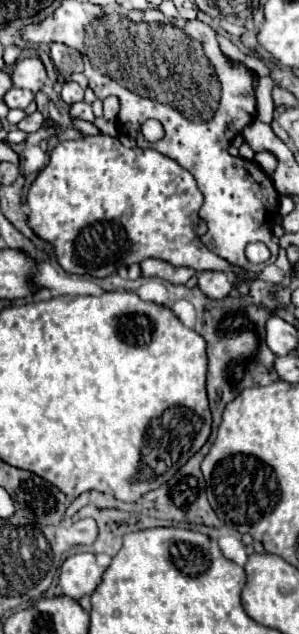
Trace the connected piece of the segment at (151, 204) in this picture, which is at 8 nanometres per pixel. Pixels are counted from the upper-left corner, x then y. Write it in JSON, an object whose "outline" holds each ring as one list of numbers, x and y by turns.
{"outline":[[84,135,74,141,60,141,54,147,50,163,40,171,28,191,28,221,38,237,50,241,56,247,58,261,68,273,86,273,102,279,116,273,120,265,128,267,148,257,164,259,176,267,192,267,196,271,216,269,238,273,240,267,228,265,228,261,216,257,196,235,200,205,202,193,192,173,180,167,174,159,154,149,128,149,110,135]]}

